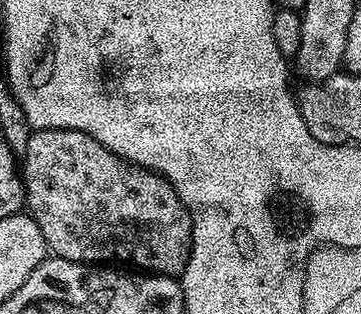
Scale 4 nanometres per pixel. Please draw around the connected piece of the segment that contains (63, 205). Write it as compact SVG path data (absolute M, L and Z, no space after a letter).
M33 131L27 141L27 151L23 162L20 164L19 175L23 180L25 188L28 214L32 215L33 220L39 225L39 229L45 238L46 248L56 258L66 259L72 263L88 263L90 265L109 265L112 263L125 265L121 263L130 263L131 266L138 267L136 269L138 272L150 275L171 275L177 277L184 271L189 260L189 252L194 250L193 222L183 205L183 201L179 201L173 186L157 172L149 171L145 167L136 167L135 164L128 163L127 160L119 158L115 153L111 153L111 149L99 145L99 141L87 137L87 133L79 133L78 131Z

